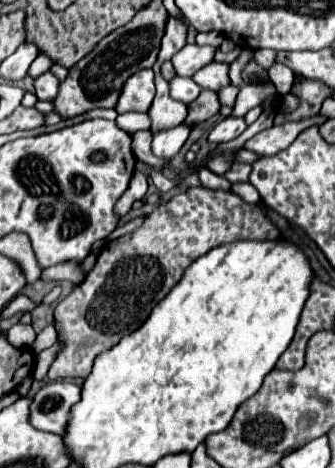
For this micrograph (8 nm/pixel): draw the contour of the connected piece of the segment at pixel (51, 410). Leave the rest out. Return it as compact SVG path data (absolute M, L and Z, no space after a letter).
M50 381L32 399L30 425L40 431L64 433L70 405L80 399L80 387L70 381Z

